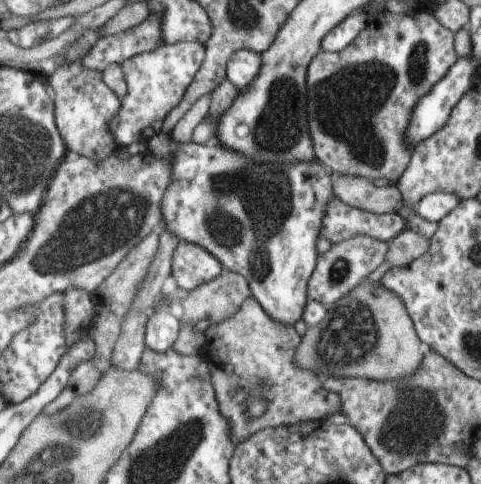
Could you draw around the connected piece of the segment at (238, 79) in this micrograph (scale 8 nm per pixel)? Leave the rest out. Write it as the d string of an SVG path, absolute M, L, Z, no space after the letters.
M247 48L238 49L226 65L226 78L237 89L244 90L259 71L260 55Z

